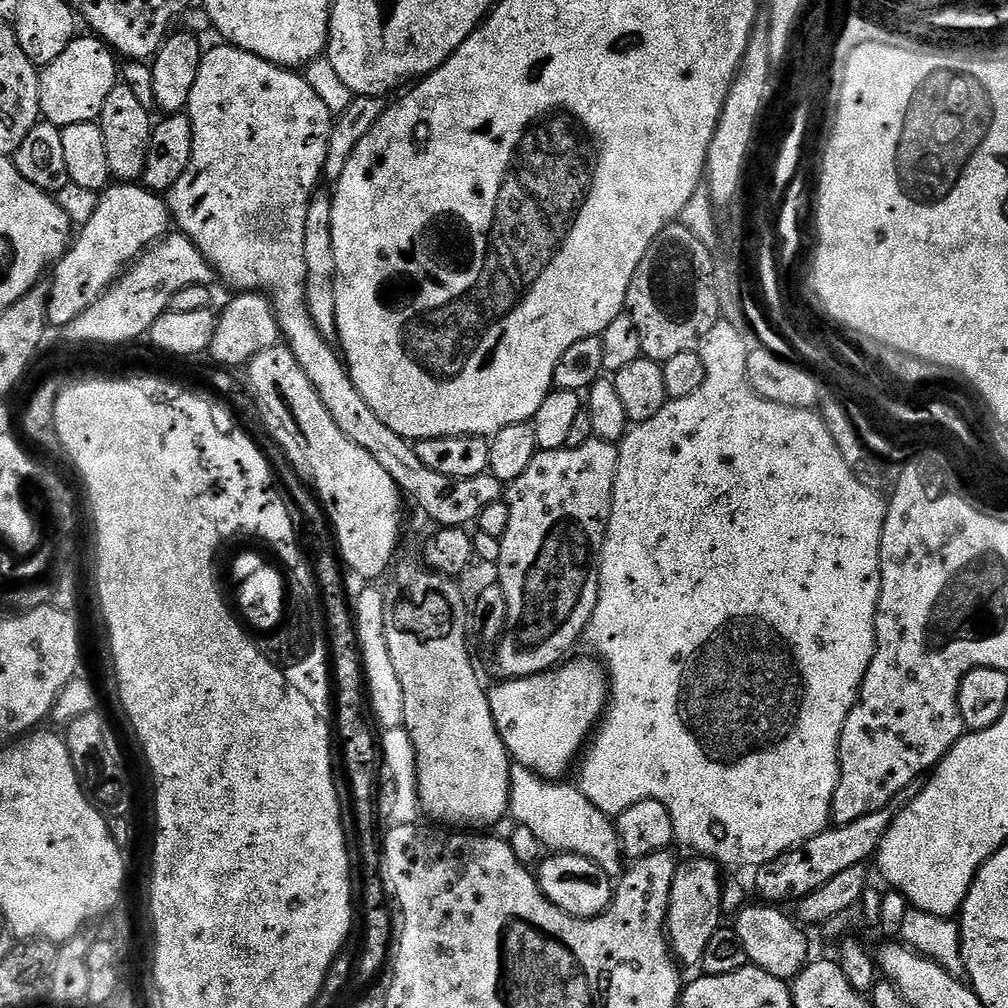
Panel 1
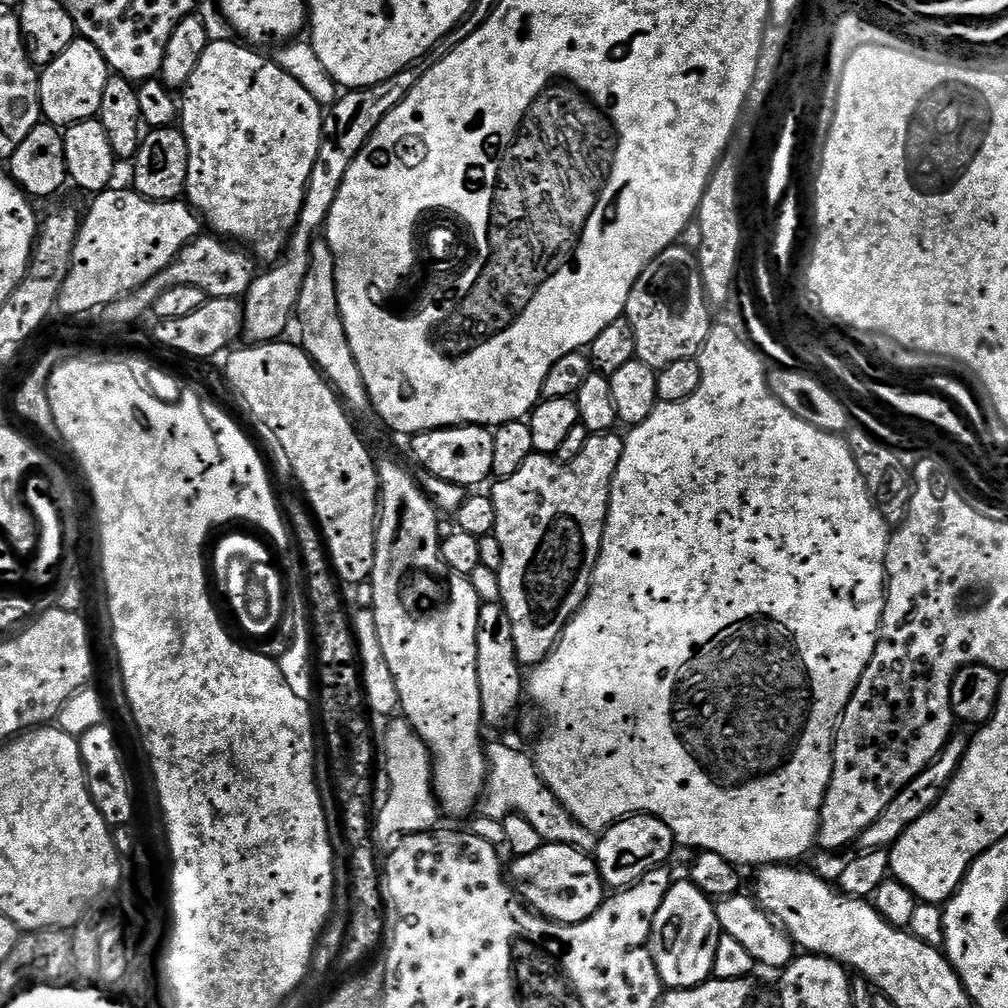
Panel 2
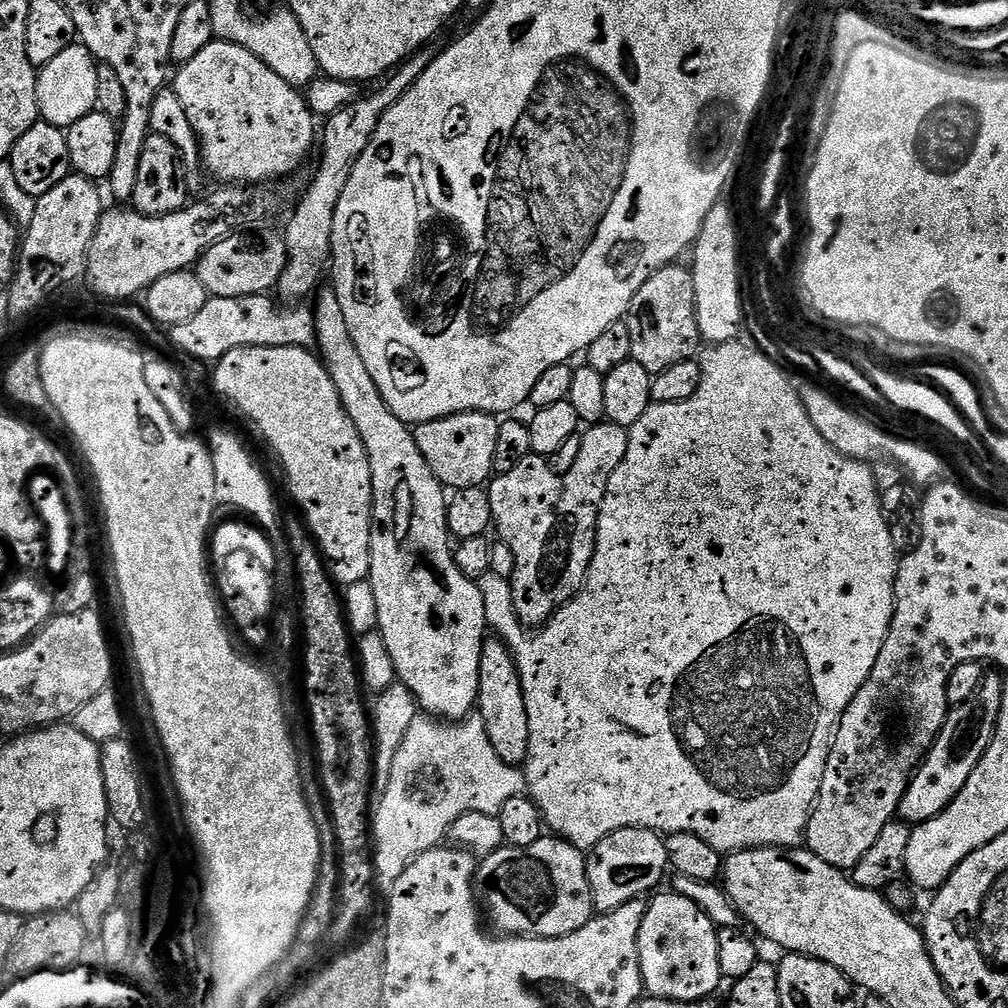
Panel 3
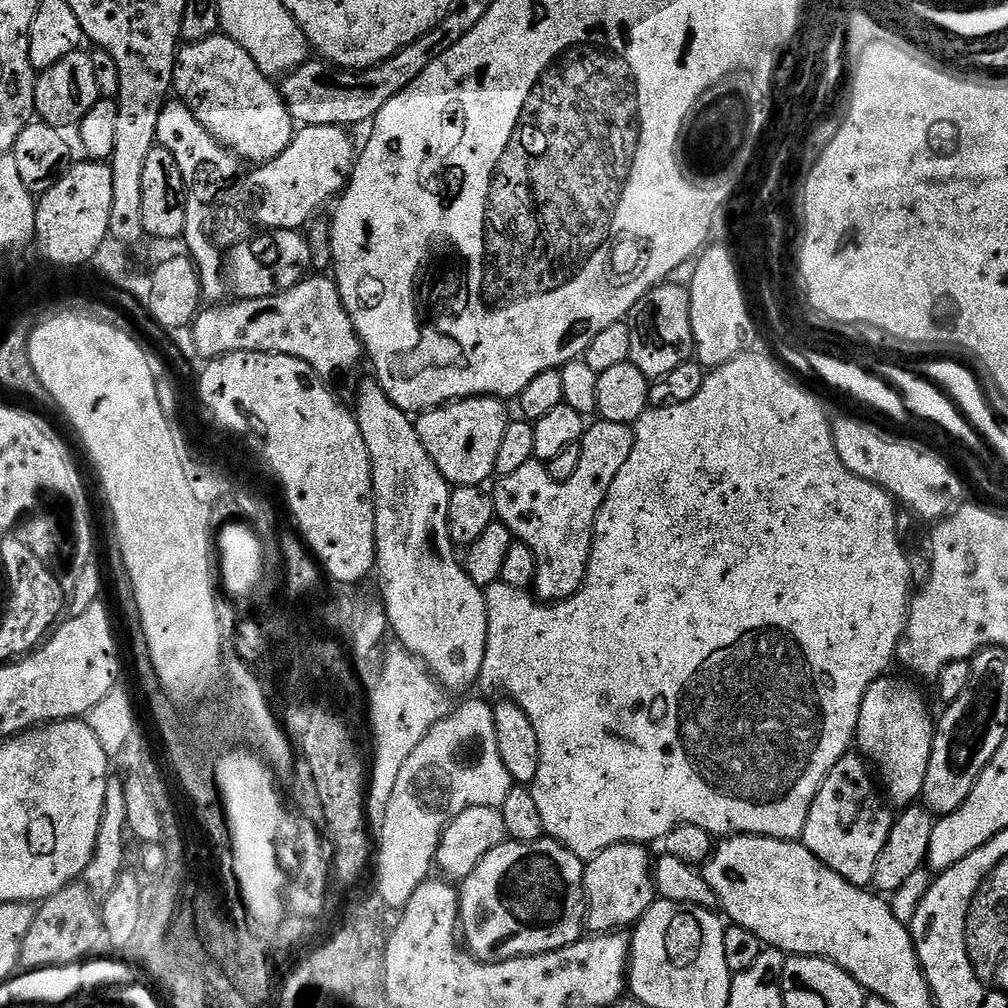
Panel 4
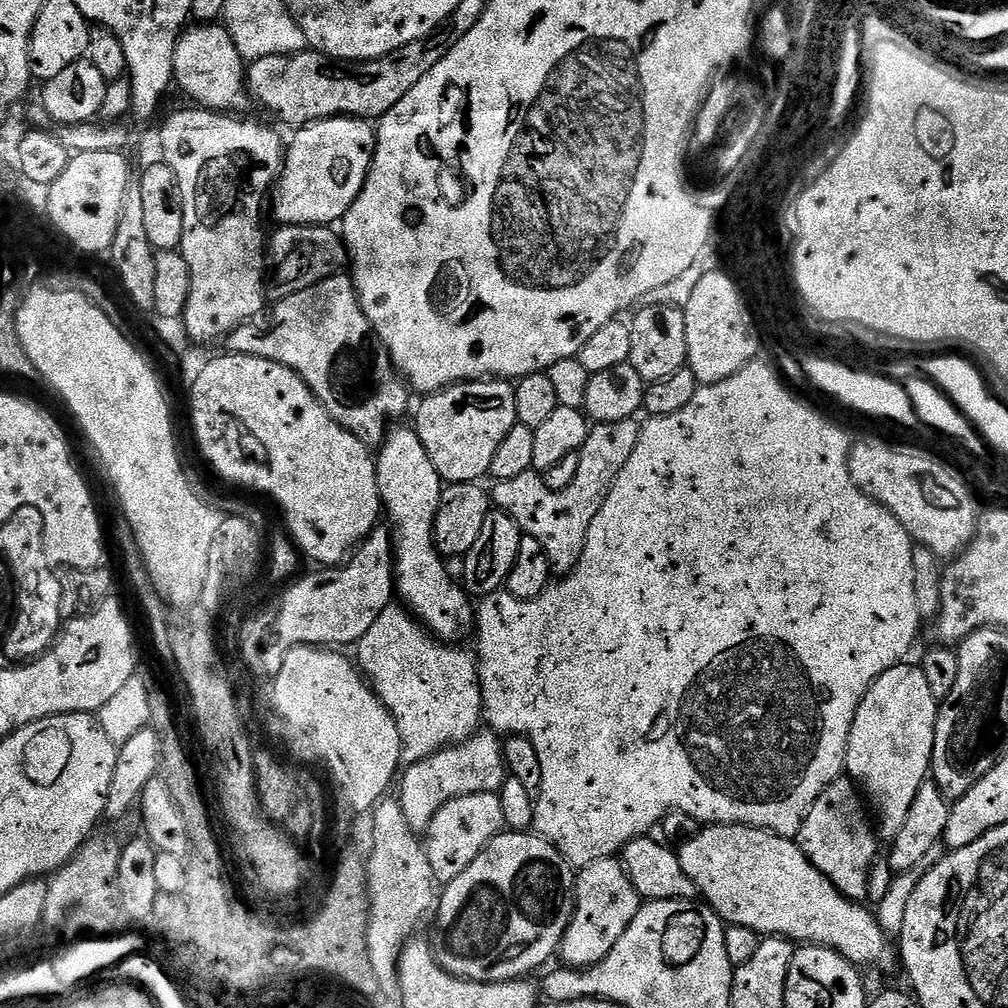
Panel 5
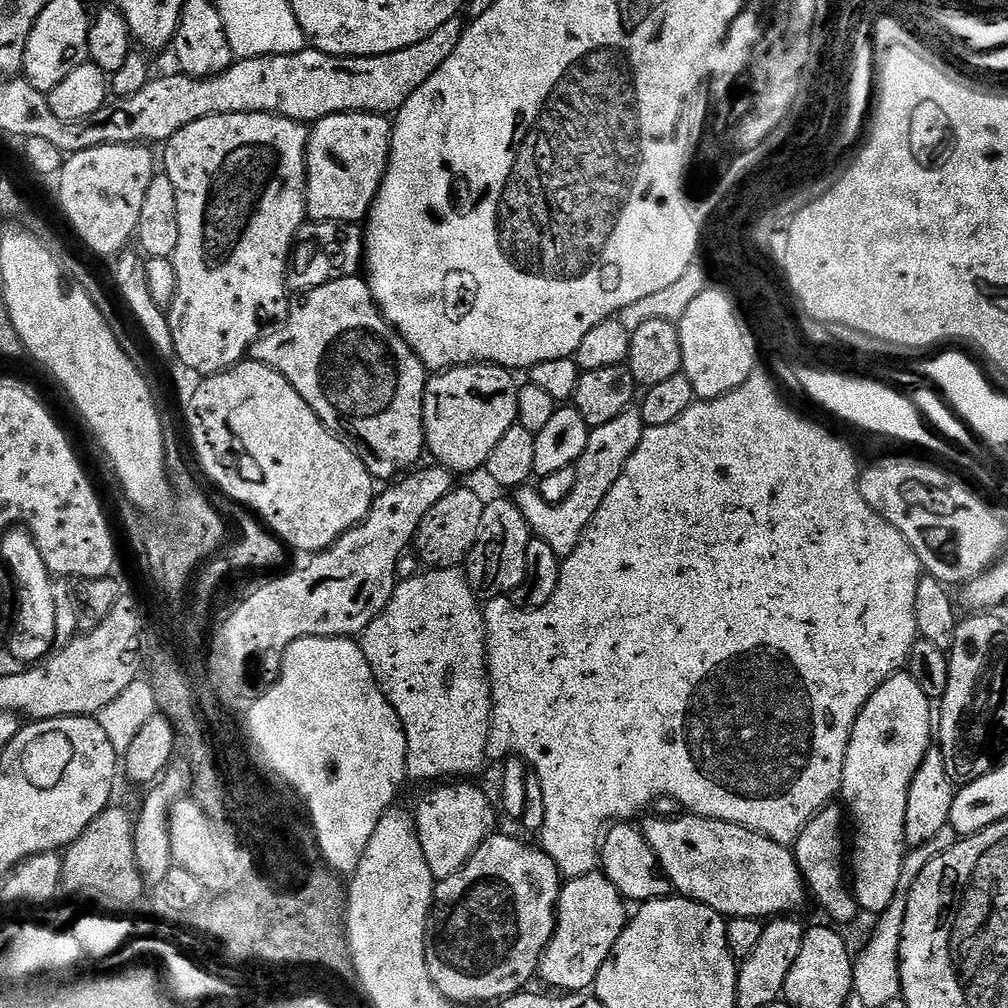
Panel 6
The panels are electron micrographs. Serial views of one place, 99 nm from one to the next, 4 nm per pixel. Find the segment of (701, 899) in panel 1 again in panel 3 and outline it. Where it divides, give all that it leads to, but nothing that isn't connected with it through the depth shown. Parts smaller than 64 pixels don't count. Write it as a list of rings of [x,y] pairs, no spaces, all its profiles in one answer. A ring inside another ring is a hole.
[[[674,890],[663,892],[647,901],[638,938],[645,989],[663,1000],[694,1002],[715,997],[716,987],[722,984],[718,966],[718,929],[701,908],[690,902],[690,898],[682,898]]]

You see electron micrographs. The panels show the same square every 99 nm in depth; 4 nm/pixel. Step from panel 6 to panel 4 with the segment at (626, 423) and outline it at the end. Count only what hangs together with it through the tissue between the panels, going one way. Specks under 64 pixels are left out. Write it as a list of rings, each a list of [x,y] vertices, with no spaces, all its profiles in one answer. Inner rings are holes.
[[[601,419],[592,423],[585,427],[584,437],[579,442],[582,458],[578,458],[578,470],[574,470],[574,475],[566,478],[566,482],[550,478],[545,461],[534,458],[514,470],[514,474],[499,477],[495,481],[496,492],[491,493],[492,503],[496,506],[496,520],[506,525],[519,543],[530,546],[534,550],[534,558],[538,558],[534,596],[540,602],[565,600],[582,586],[592,553],[592,527],[596,525],[598,510],[602,502],[606,502],[606,494],[610,494],[614,478],[618,478],[618,470],[622,470],[626,458],[630,458],[630,450],[634,450],[636,434],[633,425]]]

